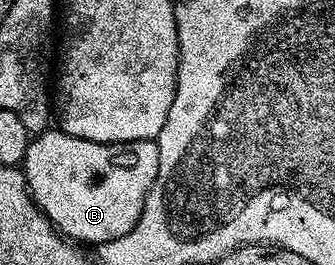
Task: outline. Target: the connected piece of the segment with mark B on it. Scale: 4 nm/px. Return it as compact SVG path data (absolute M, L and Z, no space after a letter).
M48 128L36 133L27 143L21 163L27 191L39 211L68 240L79 244L98 244L125 236L139 223L147 194L159 175L159 143L149 142L90 142L69 136L64 130Z

